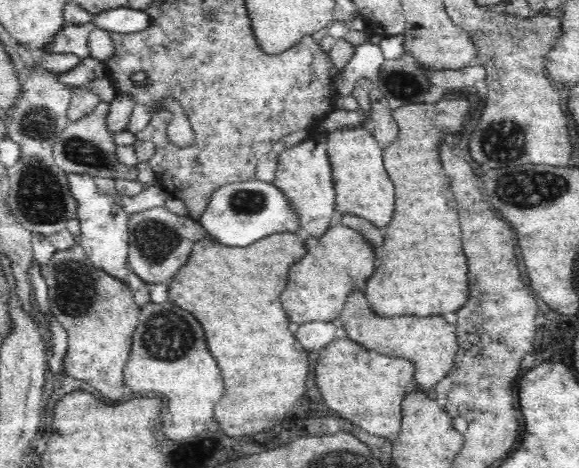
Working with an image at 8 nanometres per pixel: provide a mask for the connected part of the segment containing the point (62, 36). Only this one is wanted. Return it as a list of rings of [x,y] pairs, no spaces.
[[[64,23],[63,28],[40,50],[42,53],[71,53],[80,59],[92,55],[87,44],[89,33],[95,29],[93,24],[74,25]]]

